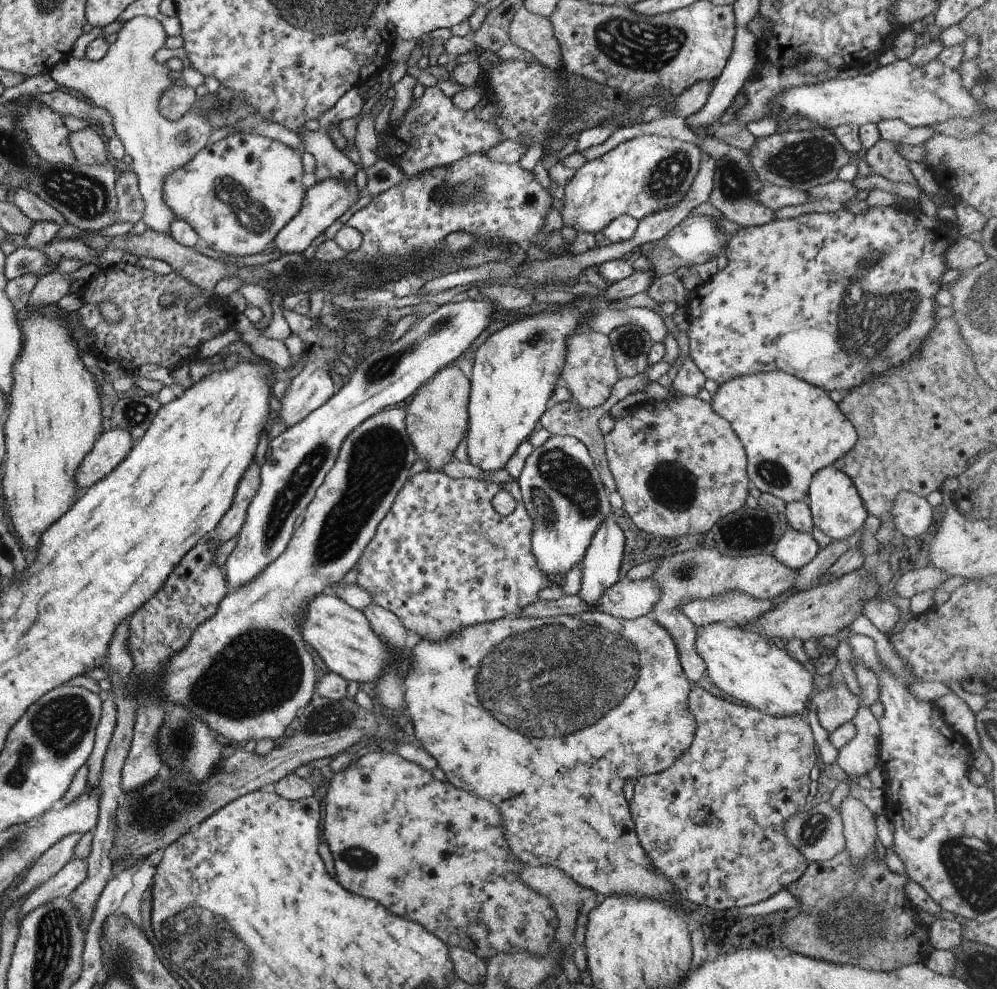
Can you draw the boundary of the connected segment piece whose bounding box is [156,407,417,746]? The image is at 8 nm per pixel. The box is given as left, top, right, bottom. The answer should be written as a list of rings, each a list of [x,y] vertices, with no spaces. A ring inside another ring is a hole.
[[[388,407],[375,414],[372,414],[367,420],[364,420],[356,426],[341,442],[335,462],[325,474],[322,483],[312,496],[311,502],[306,506],[303,512],[303,520],[295,531],[291,533],[291,538],[285,547],[285,550],[274,561],[271,561],[251,582],[235,589],[235,593],[229,591],[218,604],[215,614],[207,619],[203,624],[200,624],[191,633],[190,639],[186,645],[176,652],[170,659],[164,673],[160,678],[160,682],[156,687],[164,694],[166,702],[179,703],[185,706],[188,711],[192,712],[192,716],[204,720],[213,733],[221,734],[227,740],[237,740],[247,742],[248,740],[261,740],[269,738],[277,746],[281,742],[281,738],[285,733],[285,729],[289,723],[297,716],[298,710],[303,708],[313,697],[313,686],[316,686],[315,668],[313,658],[309,654],[309,650],[305,648],[304,640],[302,639],[302,617],[304,616],[304,607],[306,603],[320,595],[323,592],[329,592],[330,587],[337,585],[345,573],[354,566],[357,559],[361,556],[363,549],[368,545],[368,542],[373,538],[376,526],[381,522],[381,519],[388,513],[389,507],[393,504],[397,491],[403,486],[406,481],[409,468],[416,461],[416,450],[412,445],[411,439],[406,433],[404,418],[405,410],[400,408]]]

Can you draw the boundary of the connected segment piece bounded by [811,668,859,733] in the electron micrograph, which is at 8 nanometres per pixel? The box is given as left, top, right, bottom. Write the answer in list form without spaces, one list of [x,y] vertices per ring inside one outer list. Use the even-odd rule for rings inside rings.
[[[837,668],[830,675],[833,677],[831,688],[814,692],[811,696],[816,706],[817,720],[828,733],[850,722],[859,705],[859,698],[847,689]]]

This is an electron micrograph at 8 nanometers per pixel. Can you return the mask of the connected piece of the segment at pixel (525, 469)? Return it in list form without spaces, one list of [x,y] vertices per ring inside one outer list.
[[[551,435],[543,444],[532,448],[515,481],[527,514],[532,518],[530,543],[536,565],[543,574],[555,575],[563,580],[571,566],[583,558],[595,529],[607,515],[614,513],[607,501],[607,490],[600,481],[598,470],[580,440],[573,435]]]

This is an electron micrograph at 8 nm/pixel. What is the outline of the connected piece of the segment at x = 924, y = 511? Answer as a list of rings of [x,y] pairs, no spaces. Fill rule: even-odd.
[[[899,491],[894,496],[889,514],[894,528],[907,538],[925,532],[933,518],[933,510],[925,497],[909,491]]]

